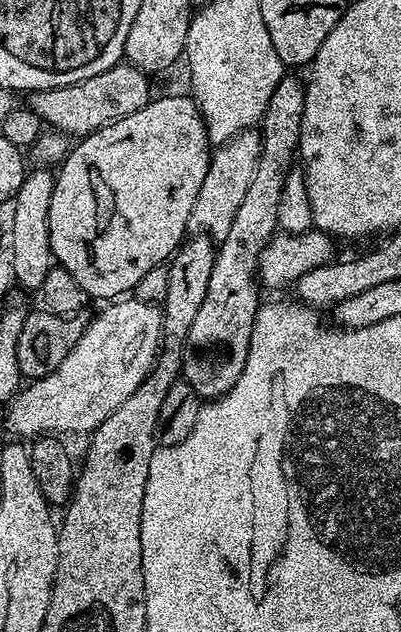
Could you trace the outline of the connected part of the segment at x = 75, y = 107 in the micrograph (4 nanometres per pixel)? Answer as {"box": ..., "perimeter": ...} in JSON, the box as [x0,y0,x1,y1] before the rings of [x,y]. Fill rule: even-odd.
{"box":[25,64,153,136],"perimeter":[[[120,64],[77,84],[52,90],[32,90],[26,95],[25,102],[50,129],[68,136],[86,136],[137,112],[151,101],[153,91],[147,82],[150,82],[148,75],[143,71],[130,64]]]}

